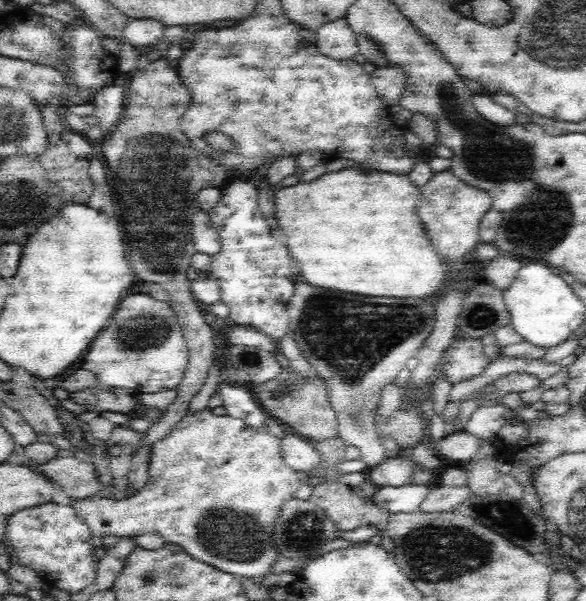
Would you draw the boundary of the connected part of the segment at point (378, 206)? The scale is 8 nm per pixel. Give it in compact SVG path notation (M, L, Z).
M343 168L339 171L324 173L315 181L298 182L292 187L284 187L275 195L275 217L278 220L280 229L284 229L288 235L288 253L290 257L300 263L300 277L314 285L314 287L324 287L324 289L336 289L336 291L348 291L348 293L360 293L360 295L374 295L374 297L430 297L438 291L444 289L448 281L452 281L460 270L466 267L465 263L458 263L464 267L458 267L456 273L450 269L450 265L438 257L432 251L432 245L424 233L424 225L420 225L420 219L416 209L418 207L418 197L421 197L420 188L410 182L408 175L388 173L386 171L371 170L370 168Z

